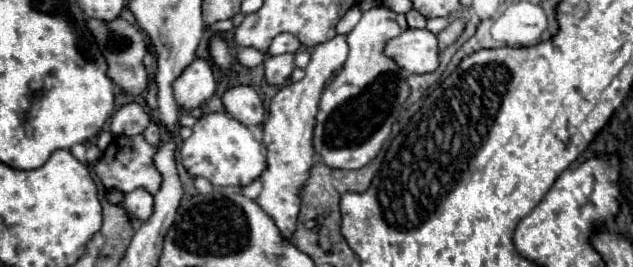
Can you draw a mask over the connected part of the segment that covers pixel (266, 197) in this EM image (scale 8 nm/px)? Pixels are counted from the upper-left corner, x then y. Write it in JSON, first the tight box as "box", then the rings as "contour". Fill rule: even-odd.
{"box":[256,36,348,240],"contour":[[[336,36],[324,44],[318,44],[312,52],[310,64],[306,66],[306,76],[300,82],[290,82],[282,86],[270,102],[270,116],[262,130],[262,142],[266,146],[268,168],[260,176],[262,192],[256,198],[256,204],[274,220],[280,234],[286,240],[292,240],[296,232],[296,218],[300,212],[300,190],[308,180],[308,172],[314,166],[314,146],[312,132],[316,124],[318,102],[326,82],[336,70],[344,66],[348,58],[346,36]]]}

